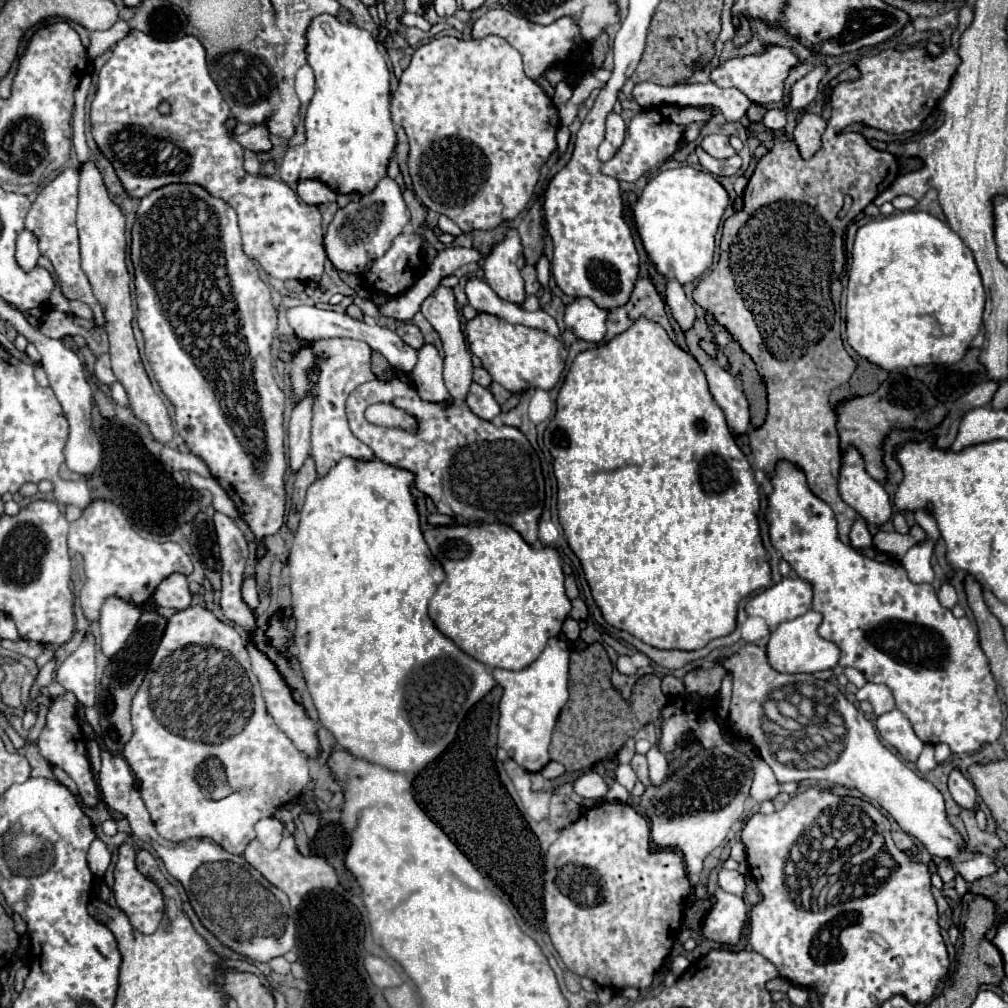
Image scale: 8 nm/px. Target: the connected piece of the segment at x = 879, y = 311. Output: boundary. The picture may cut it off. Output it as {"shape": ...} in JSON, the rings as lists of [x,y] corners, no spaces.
{"shape":[[[908,210],[858,228],[846,288],[846,340],[868,362],[884,370],[954,364],[978,334],[984,304],[970,248],[940,218]]]}

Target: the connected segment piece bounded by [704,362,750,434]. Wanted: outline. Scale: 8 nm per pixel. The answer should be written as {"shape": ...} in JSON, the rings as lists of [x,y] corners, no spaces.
{"shape":[[[716,362],[706,366],[704,372],[714,400],[726,414],[726,422],[730,430],[734,434],[744,434],[750,426],[750,412],[748,412],[748,400],[744,392],[738,388],[736,378],[728,372],[728,368]]]}

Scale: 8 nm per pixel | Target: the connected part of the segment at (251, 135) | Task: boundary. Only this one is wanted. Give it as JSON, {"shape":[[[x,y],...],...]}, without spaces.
{"shape":[[[258,124],[258,126],[252,126],[246,134],[242,136],[234,136],[246,150],[252,150],[252,152],[270,152],[272,150],[272,142],[268,138],[268,128],[266,124]]]}

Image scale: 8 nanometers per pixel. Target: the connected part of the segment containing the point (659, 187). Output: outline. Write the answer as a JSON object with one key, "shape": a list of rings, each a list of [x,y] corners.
{"shape":[[[692,166],[664,170],[646,184],[632,208],[632,216],[650,262],[666,282],[674,278],[684,286],[702,278],[712,266],[714,236],[726,206],[728,194],[722,184],[712,174],[694,170]]]}

